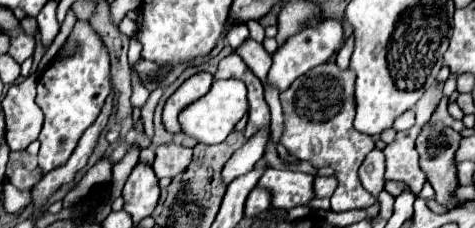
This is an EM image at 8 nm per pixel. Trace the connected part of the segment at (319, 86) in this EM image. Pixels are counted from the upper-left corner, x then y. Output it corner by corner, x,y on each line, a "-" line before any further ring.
323,63
301,75
281,91
281,105
285,115
285,131
281,143
301,161
309,161
313,167
333,167
339,187
331,197
331,211
367,209
375,203
375,197
363,189
357,169
365,155
375,149
371,135
359,133
353,127
355,117
355,75
351,69
339,69
337,63

